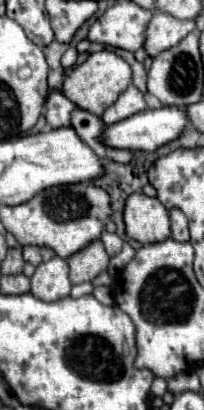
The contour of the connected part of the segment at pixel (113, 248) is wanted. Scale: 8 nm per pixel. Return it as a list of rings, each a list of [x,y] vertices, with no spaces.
[[[104,232],[100,240],[104,242],[104,248],[106,248],[106,252],[108,252],[110,256],[118,254],[118,252],[120,252],[120,248],[122,248],[122,244],[124,244],[120,236],[116,236],[116,234],[110,234],[110,232]]]

